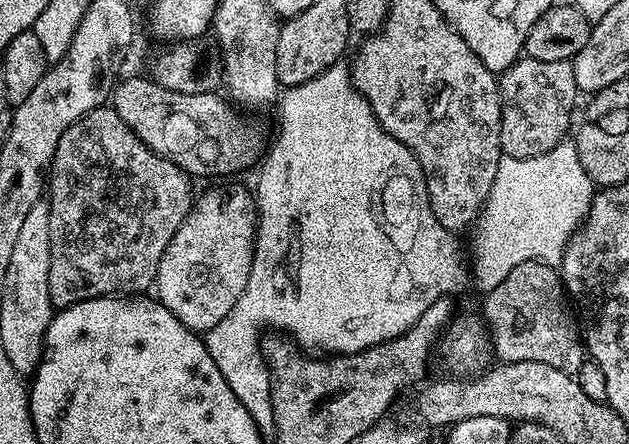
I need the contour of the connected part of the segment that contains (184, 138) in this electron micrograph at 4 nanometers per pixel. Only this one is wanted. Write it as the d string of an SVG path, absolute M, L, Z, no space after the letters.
M147 75L132 76L129 80L121 79L119 83L113 87L110 93L110 107L118 114L118 118L122 118L122 122L126 122L126 126L130 126L130 130L134 130L134 134L141 140L148 149L154 154L158 154L162 158L166 158L170 162L174 162L174 166L178 166L184 172L187 172L189 177L197 178L196 176L228 176L231 172L240 172L243 168L248 168L257 163L263 157L266 151L266 140L264 144L264 128L260 124L255 124L252 120L247 120L223 95L216 92L207 92L206 94L182 94L174 90L166 90L162 86L158 86Z

